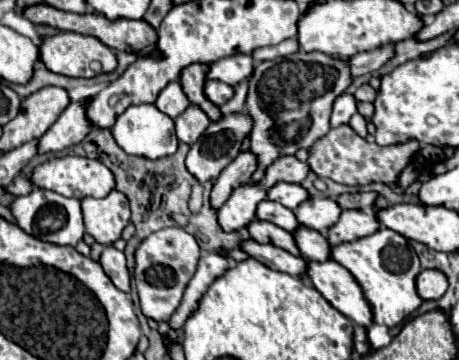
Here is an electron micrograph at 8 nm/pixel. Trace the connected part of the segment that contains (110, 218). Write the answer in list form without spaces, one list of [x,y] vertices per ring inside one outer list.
[[[116,189],[102,199],[82,199],[82,213],[86,233],[90,233],[102,245],[112,245],[120,237],[122,229],[130,223],[128,197]]]

